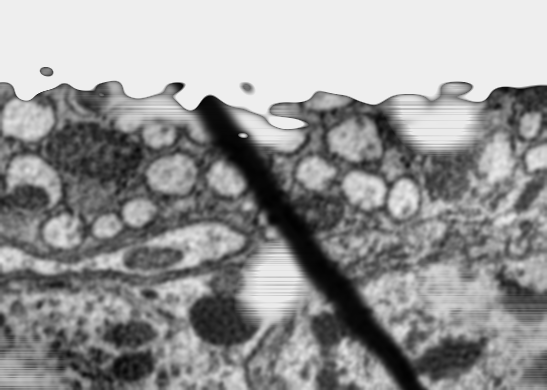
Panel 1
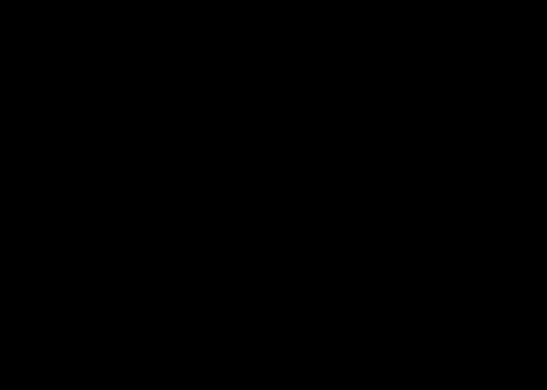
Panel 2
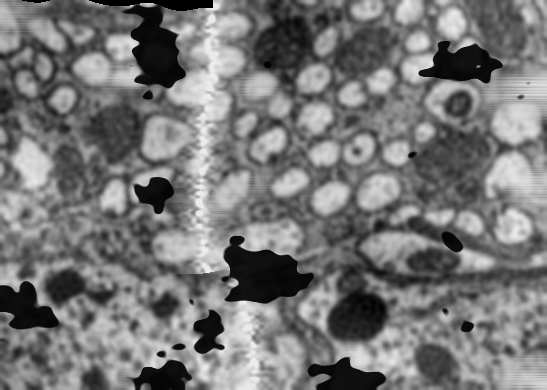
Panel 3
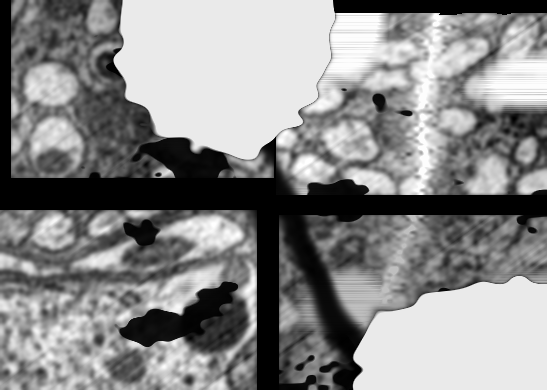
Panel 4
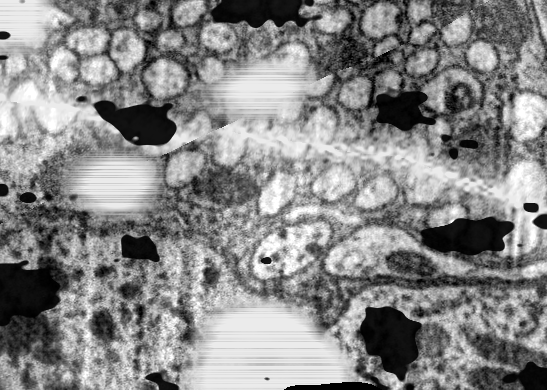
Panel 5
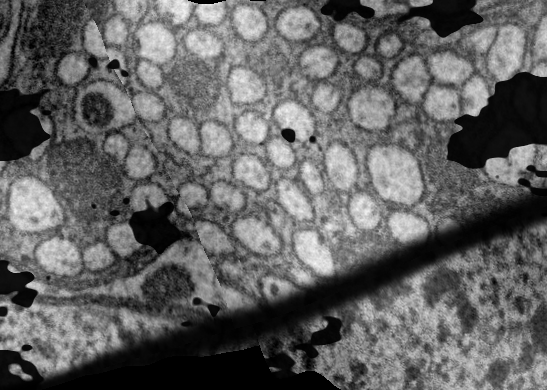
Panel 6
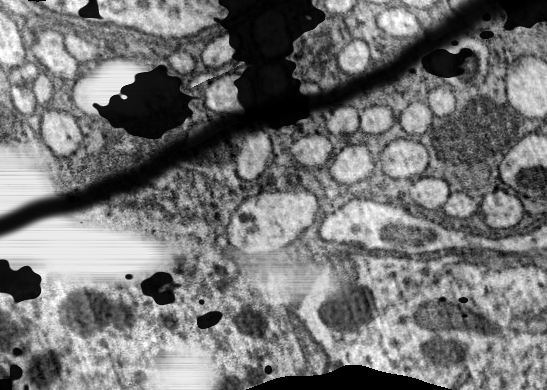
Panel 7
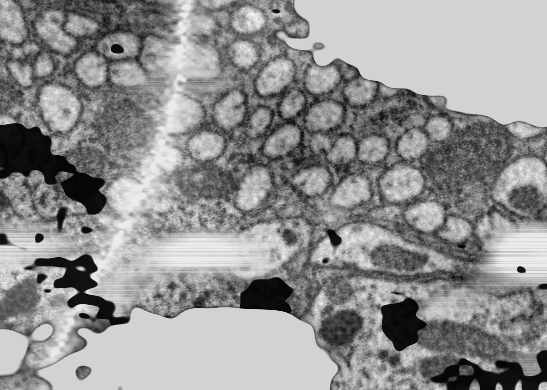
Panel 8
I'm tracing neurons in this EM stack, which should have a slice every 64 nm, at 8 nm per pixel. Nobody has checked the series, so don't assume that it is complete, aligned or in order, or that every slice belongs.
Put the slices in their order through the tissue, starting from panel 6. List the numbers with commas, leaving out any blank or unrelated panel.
6, 5, 8, 7, 1, 4, 3

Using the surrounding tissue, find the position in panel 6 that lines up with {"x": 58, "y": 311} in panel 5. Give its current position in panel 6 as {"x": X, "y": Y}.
{"x": 514, "y": 314}

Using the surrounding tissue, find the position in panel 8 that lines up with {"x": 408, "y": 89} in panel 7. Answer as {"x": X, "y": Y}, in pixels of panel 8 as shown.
{"x": 407, "y": 117}

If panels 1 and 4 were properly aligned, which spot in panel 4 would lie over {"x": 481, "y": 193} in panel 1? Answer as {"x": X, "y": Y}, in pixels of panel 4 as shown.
{"x": 475, "y": 227}

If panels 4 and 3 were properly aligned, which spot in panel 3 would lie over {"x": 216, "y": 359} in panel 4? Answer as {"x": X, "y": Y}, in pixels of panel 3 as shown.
{"x": 345, "y": 352}

